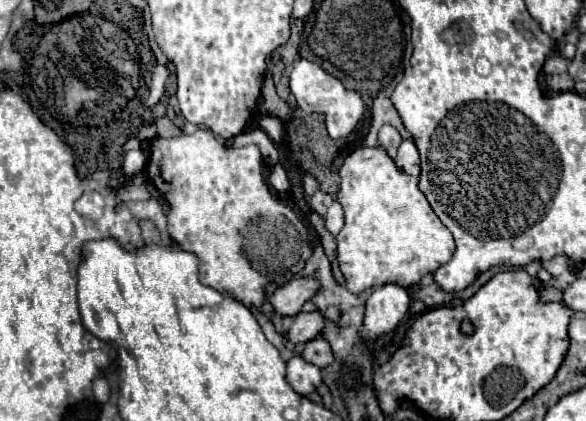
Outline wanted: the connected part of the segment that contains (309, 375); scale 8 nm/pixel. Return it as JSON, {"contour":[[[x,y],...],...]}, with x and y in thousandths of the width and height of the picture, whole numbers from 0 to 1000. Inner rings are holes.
{"contour":[[[517,848],[490,857],[490,910],[510,938],[527,938],[548,914],[548,876],[524,862]]]}

